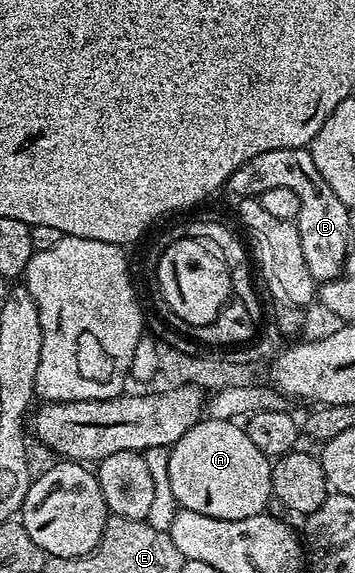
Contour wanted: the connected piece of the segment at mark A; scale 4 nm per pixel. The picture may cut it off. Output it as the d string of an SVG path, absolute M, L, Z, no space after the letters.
M200 419L169 449L169 487L173 491L176 506L212 519L239 520L262 514L266 501L272 495L272 468L272 462L261 451L257 451L257 446L249 439L246 428L234 420Z

